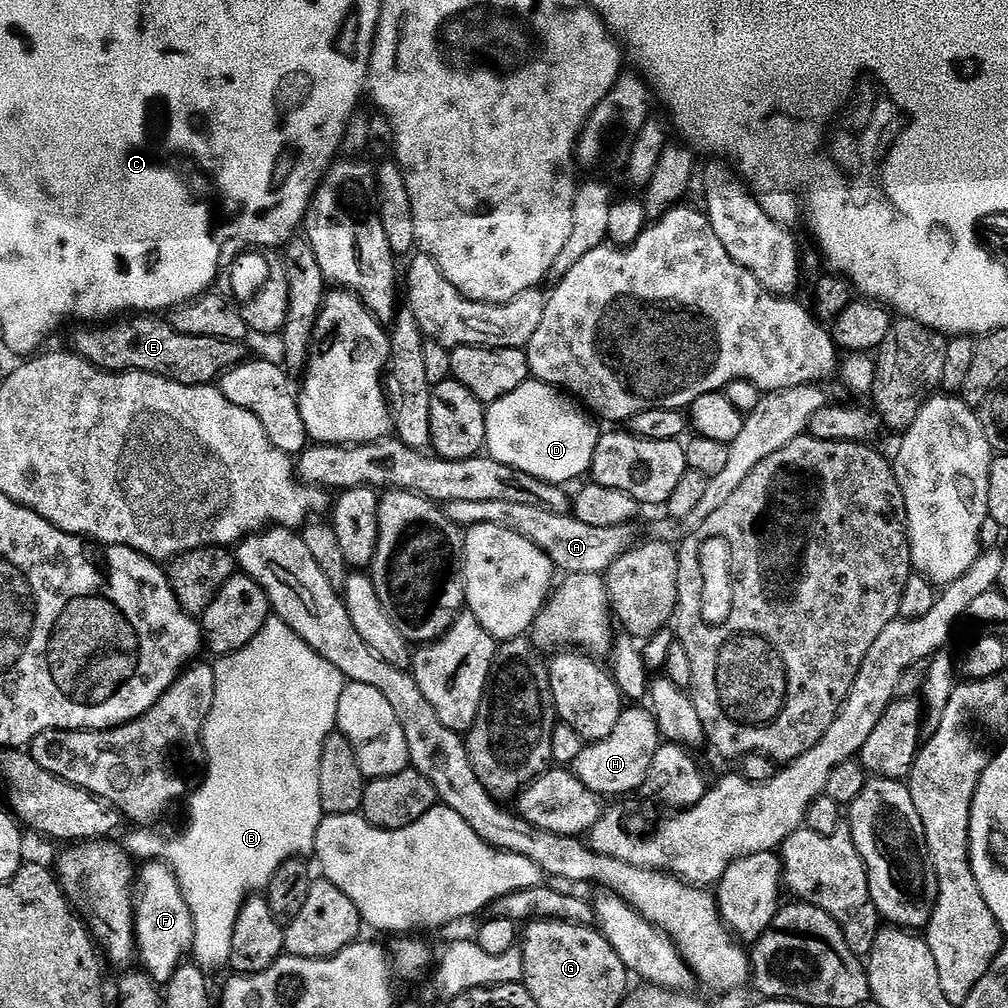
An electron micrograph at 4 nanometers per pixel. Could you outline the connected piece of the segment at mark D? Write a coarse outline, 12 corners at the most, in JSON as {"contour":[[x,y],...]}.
{"contour":[[535,378],[491,401],[487,455],[561,486],[602,435]]}

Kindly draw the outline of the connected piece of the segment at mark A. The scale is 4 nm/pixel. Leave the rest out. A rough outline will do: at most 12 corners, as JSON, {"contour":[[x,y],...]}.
{"contour":[[504,498],[490,524],[536,541],[561,573],[605,573],[639,543],[635,523],[591,526]]}

